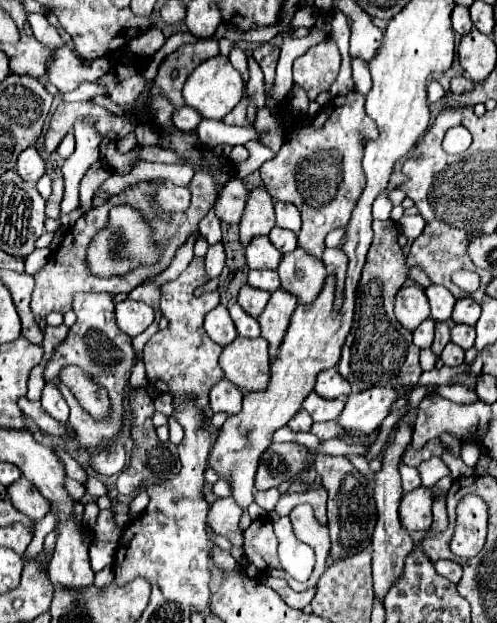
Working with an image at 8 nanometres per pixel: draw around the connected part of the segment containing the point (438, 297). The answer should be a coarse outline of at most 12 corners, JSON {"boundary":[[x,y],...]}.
{"boundary":[[446,287],[426,289],[434,321],[448,321],[456,299]]}

